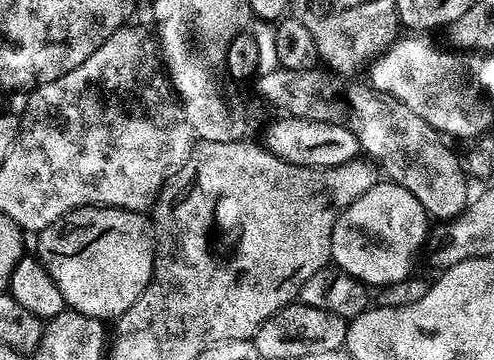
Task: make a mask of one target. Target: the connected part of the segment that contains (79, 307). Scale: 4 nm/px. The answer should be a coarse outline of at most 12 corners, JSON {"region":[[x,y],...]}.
{"region":[[46,226],[33,254],[66,305],[117,320],[138,300],[153,254],[115,227]]}

